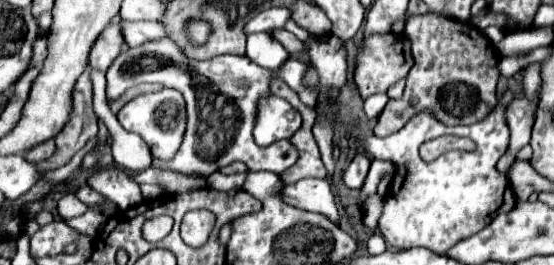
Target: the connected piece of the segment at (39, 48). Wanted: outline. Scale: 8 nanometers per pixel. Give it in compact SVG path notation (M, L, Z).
M38 37L34 43L32 43L32 59L28 63L28 67L34 65L34 61L44 61L46 59L46 41L42 37Z

